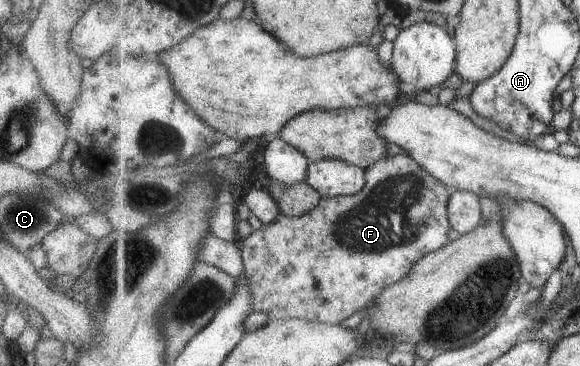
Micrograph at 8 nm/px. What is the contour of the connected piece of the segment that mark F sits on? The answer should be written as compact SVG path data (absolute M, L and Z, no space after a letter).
M409 153L385 156L377 164L373 164L372 167L366 169L366 172L368 173L368 183L361 192L354 195L324 197L319 206L316 206L311 212L305 213L302 217L290 217L283 213L274 223L268 226L265 225L262 229L255 230L240 242L246 262L245 275L247 276L247 280L249 280L249 284L251 284L251 290L253 290L256 312L268 314L271 321L298 318L315 322L341 324L354 314L361 312L367 305L372 305L389 286L393 286L395 282L403 280L409 272L412 272L413 266L419 260L432 252L439 252L439 250L451 244L449 232L453 229L453 224L450 220L449 204L453 198L454 191L448 184L445 184L445 181L433 176L433 173L429 172L429 169L419 164Z

